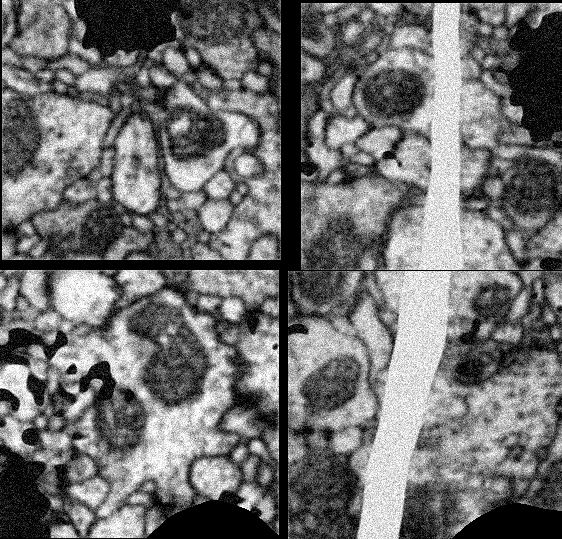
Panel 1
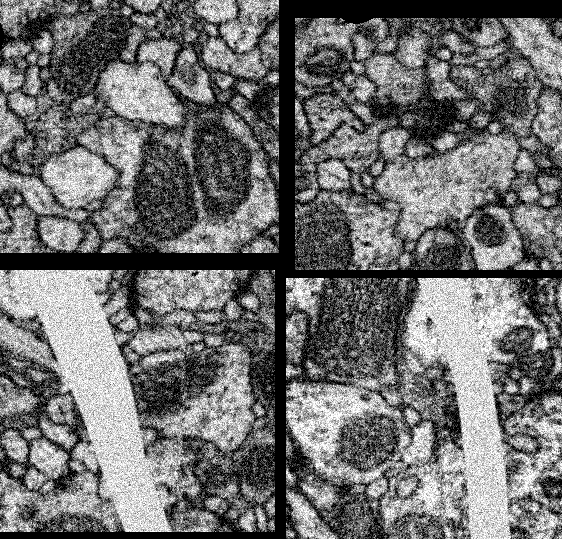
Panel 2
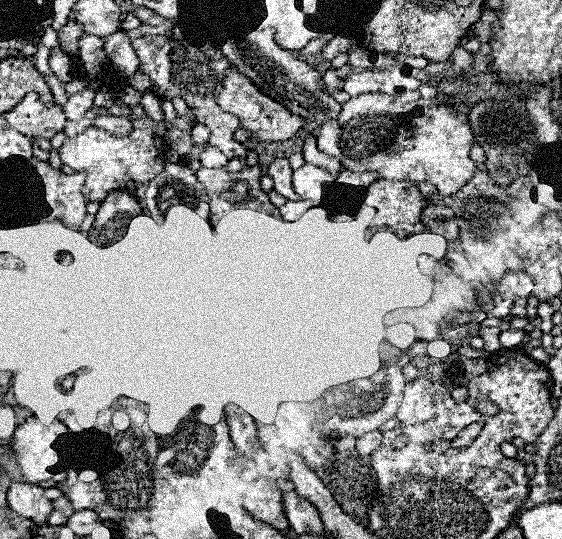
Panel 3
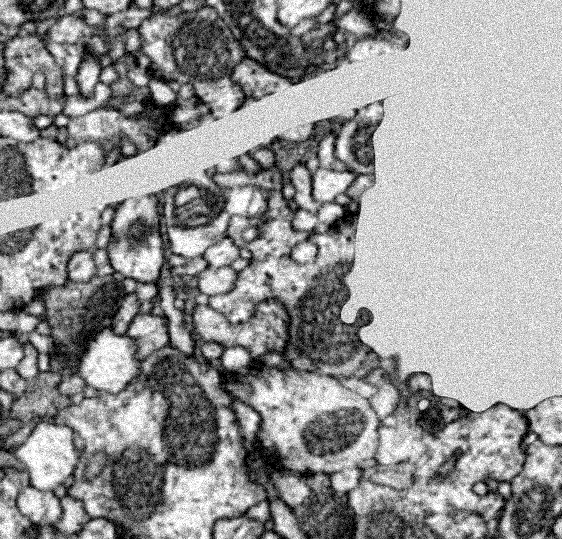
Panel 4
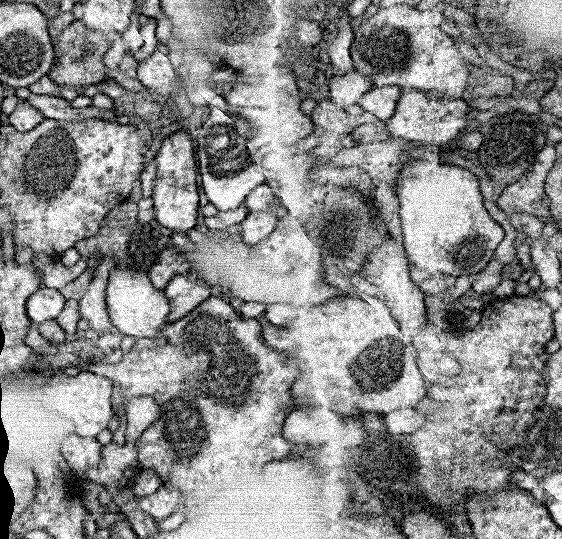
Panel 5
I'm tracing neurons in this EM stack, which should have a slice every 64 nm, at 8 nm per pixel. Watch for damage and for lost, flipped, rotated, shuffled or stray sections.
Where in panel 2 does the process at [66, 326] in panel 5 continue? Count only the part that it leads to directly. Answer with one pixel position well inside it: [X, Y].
[34, 84]

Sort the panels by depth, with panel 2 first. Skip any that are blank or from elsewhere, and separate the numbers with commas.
2, 3, 4, 1, 5

